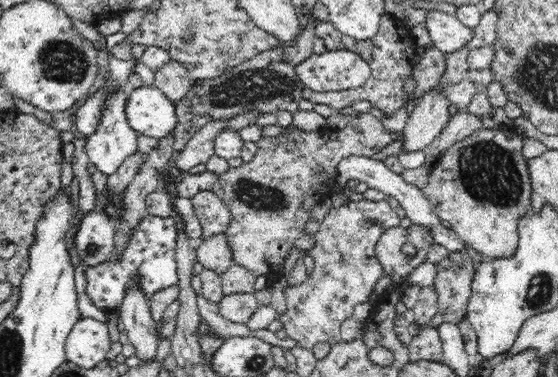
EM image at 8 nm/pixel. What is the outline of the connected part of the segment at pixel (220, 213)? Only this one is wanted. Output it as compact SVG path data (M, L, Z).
M201 191L191 200L201 223L202 235L198 242L227 233L232 223L232 214L230 208L214 192Z

